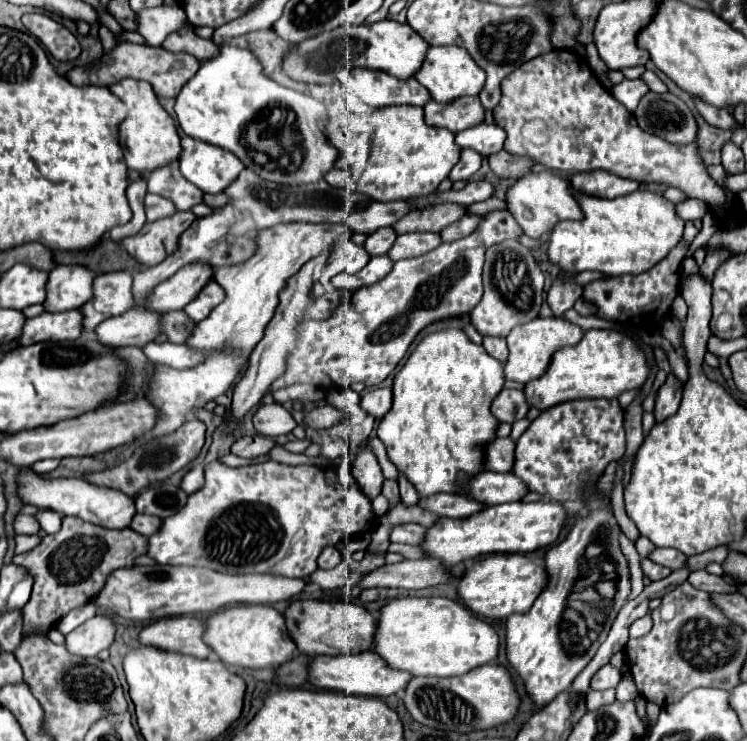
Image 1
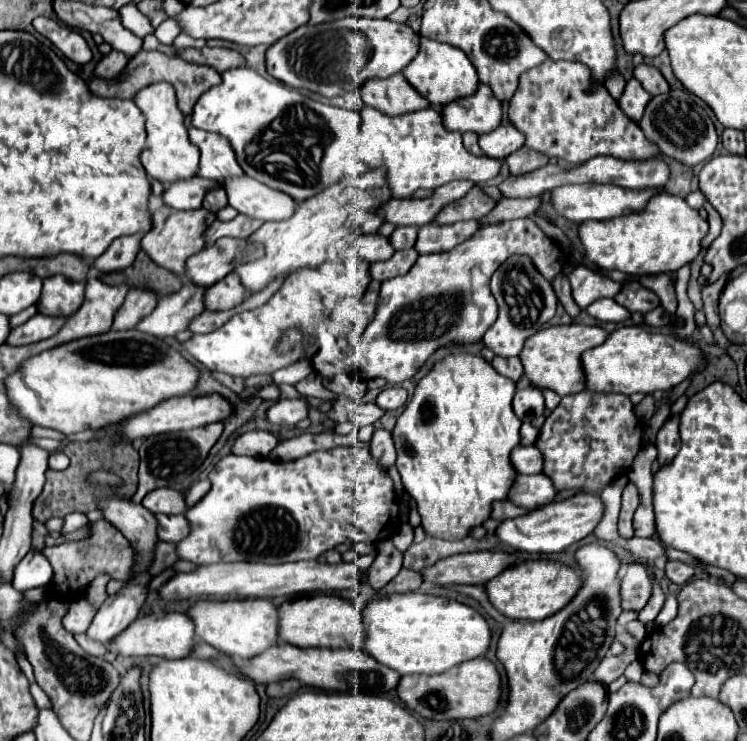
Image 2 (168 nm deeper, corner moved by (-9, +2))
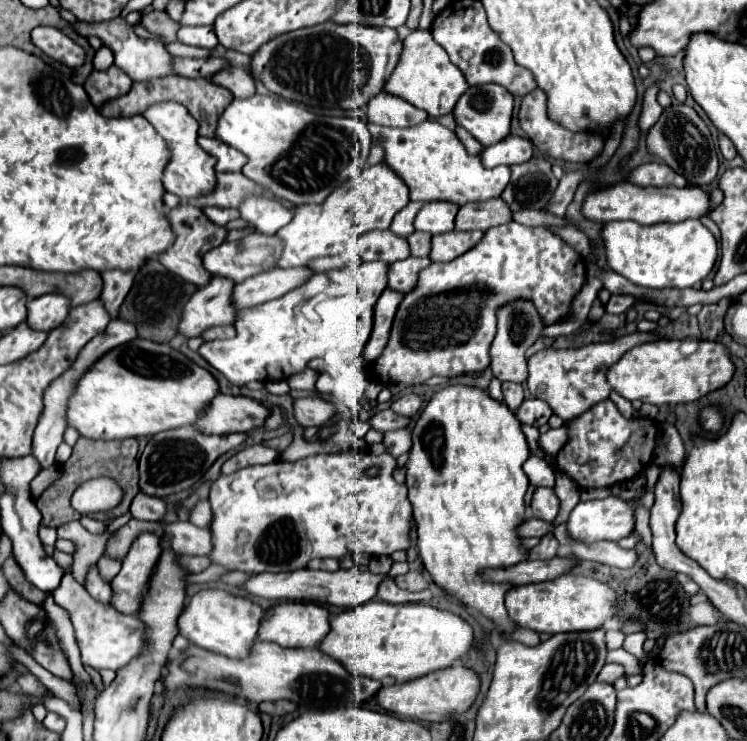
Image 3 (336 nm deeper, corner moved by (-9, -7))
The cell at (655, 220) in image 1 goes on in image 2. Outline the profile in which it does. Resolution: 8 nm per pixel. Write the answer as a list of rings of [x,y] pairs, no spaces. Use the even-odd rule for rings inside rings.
[[[668,193],[656,195],[642,213],[606,221],[584,221],[580,225],[580,239],[584,243],[586,257],[602,269],[618,269],[630,275],[676,273],[700,255],[706,233],[708,221],[702,219],[684,199]]]

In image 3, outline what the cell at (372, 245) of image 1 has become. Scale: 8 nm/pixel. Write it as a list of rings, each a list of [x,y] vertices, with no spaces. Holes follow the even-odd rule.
[[[412,232],[406,238],[408,244],[410,244],[410,254],[412,256],[428,256],[428,252],[430,252],[430,238],[432,238],[432,234]]]

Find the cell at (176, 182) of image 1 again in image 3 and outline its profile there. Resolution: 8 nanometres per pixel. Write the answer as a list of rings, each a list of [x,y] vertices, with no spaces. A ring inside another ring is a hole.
[[[208,206],[208,208],[204,208],[204,214],[206,214],[214,224],[220,224],[220,226],[224,226],[226,222],[238,218],[238,210],[236,210],[236,208],[212,208],[212,206]]]

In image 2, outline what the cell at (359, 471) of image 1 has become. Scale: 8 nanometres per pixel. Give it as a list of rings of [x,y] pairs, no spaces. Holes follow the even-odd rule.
[[[376,429],[374,437],[370,441],[370,451],[374,457],[380,459],[380,463],[384,465],[384,469],[388,469],[390,465],[394,465],[396,461],[396,449],[394,449],[394,441],[392,441],[392,433],[386,429]]]

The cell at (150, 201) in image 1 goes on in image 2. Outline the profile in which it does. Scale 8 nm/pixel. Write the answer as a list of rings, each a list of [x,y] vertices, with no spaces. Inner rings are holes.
[[[192,177],[190,181],[174,181],[164,191],[164,203],[174,209],[198,209],[202,205],[204,195],[210,189],[222,187],[222,183],[206,183],[206,179]]]

